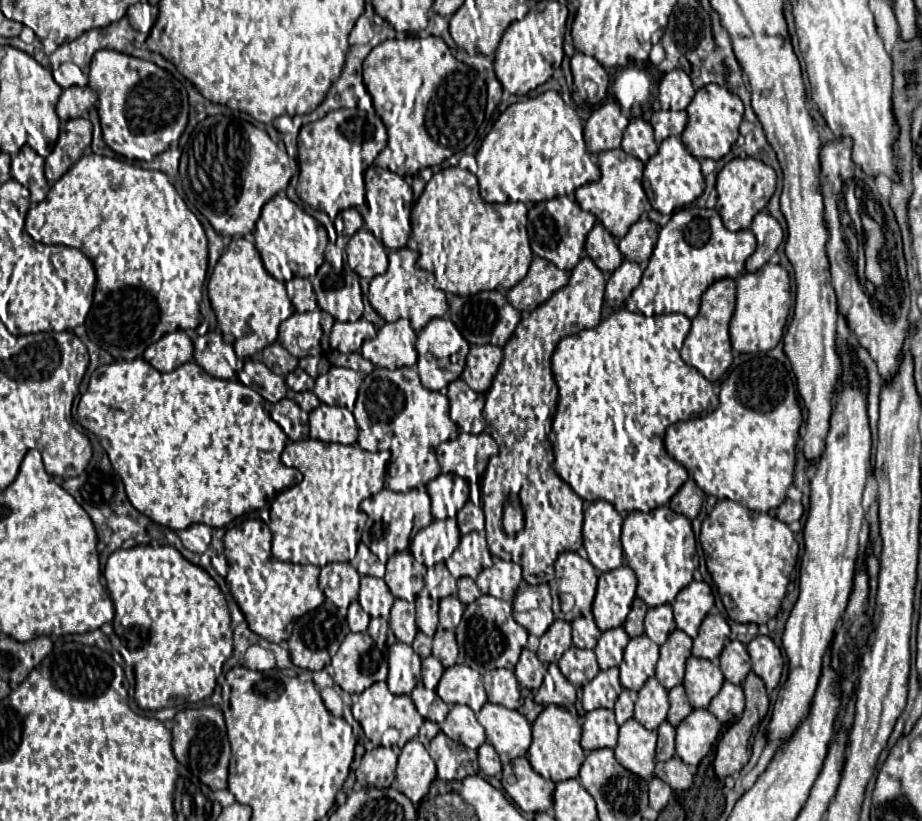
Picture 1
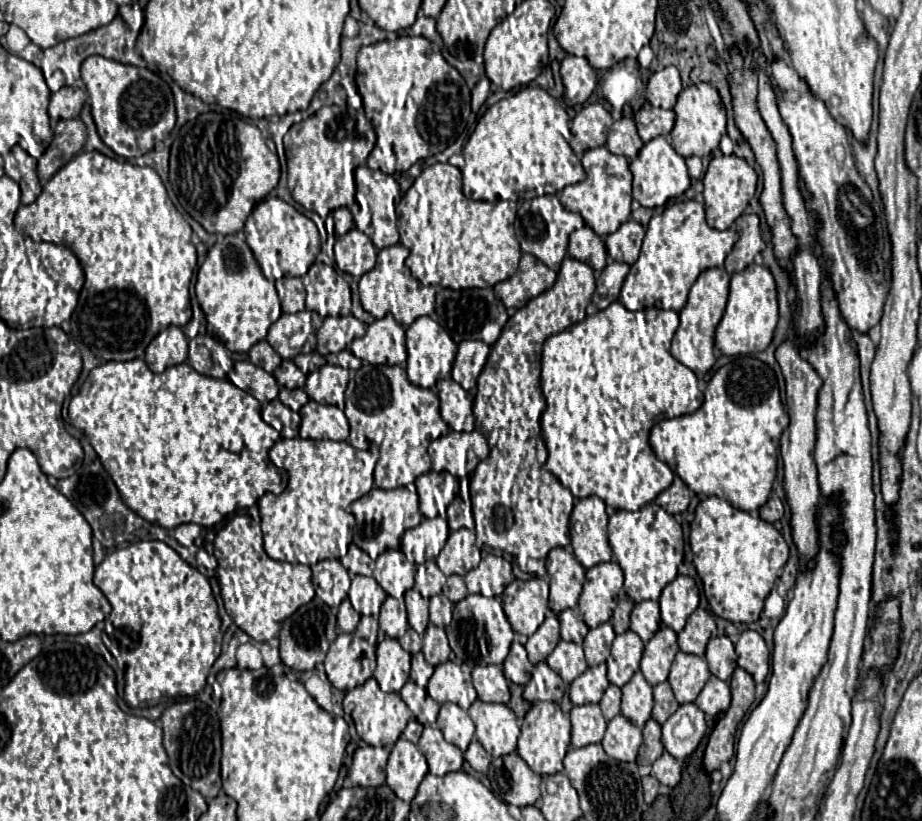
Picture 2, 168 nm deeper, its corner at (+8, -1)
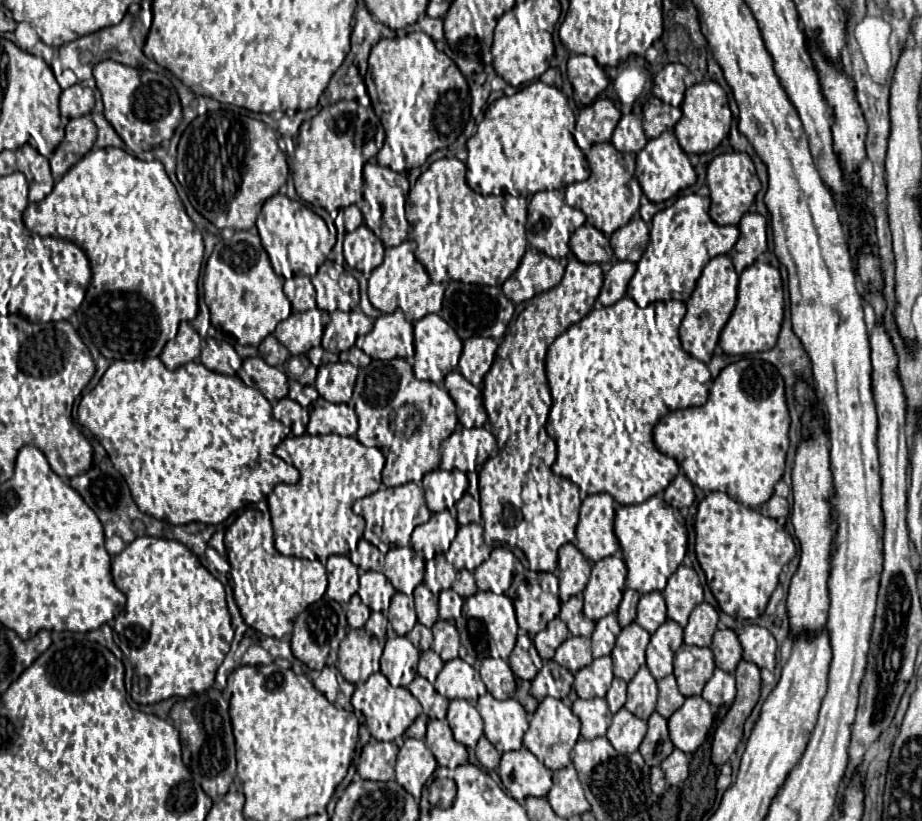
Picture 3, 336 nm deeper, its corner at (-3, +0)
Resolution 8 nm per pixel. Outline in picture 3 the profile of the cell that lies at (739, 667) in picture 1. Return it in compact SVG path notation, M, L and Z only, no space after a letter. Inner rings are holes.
M721 628L721 630L715 632L711 650L715 654L715 666L729 672L729 674L735 672L737 664L743 658L741 642L739 642L737 634L733 630L729 630L729 628Z

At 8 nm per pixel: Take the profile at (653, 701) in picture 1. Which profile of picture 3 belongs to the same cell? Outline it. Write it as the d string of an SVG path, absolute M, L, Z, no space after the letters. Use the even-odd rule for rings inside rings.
M641 666L639 672L633 676L633 680L629 682L627 688L627 704L625 708L635 714L641 720L649 720L649 716L655 712L655 704L657 704L657 682L651 676L647 666Z

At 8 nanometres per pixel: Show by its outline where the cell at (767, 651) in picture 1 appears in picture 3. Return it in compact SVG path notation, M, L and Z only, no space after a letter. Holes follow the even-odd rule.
M745 626L739 640L741 640L741 646L743 646L743 660L753 662L759 668L765 668L769 672L775 670L777 642L767 628Z

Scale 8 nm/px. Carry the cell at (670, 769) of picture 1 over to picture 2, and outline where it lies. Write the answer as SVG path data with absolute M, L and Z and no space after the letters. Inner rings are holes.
M664 753L660 759L654 761L652 777L656 777L662 785L676 787L680 781L680 763L672 755Z

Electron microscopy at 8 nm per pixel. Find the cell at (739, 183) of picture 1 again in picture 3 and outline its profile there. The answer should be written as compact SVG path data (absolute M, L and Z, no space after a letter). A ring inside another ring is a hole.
M727 152L713 158L707 168L707 186L711 190L711 218L719 226L737 226L745 212L749 212L755 202L757 192L761 190L761 180L755 172L753 160L745 152Z

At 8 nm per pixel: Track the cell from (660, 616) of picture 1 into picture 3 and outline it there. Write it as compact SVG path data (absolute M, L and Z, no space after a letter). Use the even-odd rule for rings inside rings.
M661 592L643 594L639 600L635 622L643 626L649 634L653 634L665 620L667 620L667 606L665 606L663 594Z

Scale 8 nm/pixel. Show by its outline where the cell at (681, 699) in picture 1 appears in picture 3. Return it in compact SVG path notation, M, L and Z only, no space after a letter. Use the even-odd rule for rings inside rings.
M667 676L667 678L659 680L657 684L659 684L657 712L659 712L663 718L669 718L673 712L677 712L677 710L683 706L685 696L679 692L677 682L675 682L673 676Z

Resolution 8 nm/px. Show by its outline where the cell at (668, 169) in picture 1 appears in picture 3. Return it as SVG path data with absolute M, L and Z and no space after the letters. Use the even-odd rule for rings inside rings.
M663 132L659 138L649 140L641 152L637 152L637 172L635 174L643 188L643 194L651 202L665 202L697 182L695 168L691 166L687 154L681 150L673 132Z

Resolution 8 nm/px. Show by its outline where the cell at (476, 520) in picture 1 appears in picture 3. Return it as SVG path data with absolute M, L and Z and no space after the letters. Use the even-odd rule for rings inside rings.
M465 493L464 496L456 502L455 506L459 525L480 523L482 518L480 502L475 500L470 494Z

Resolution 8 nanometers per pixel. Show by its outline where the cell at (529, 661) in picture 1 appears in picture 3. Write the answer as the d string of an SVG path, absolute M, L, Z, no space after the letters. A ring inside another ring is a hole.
M521 632L517 638L517 646L509 658L509 666L515 672L515 676L519 676L521 680L533 680L543 666L533 646L533 640L525 632Z

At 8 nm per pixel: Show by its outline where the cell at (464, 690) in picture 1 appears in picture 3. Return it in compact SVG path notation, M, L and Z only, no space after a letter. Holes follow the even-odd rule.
M455 658L443 666L435 680L435 690L449 700L463 698L471 704L487 692L478 670L461 658Z

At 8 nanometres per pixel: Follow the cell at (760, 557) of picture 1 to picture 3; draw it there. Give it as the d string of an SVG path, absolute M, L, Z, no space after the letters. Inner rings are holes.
M713 492L699 504L695 532L697 560L719 608L733 618L759 618L779 584L783 566L797 554L791 534L777 520L735 502L725 492Z

